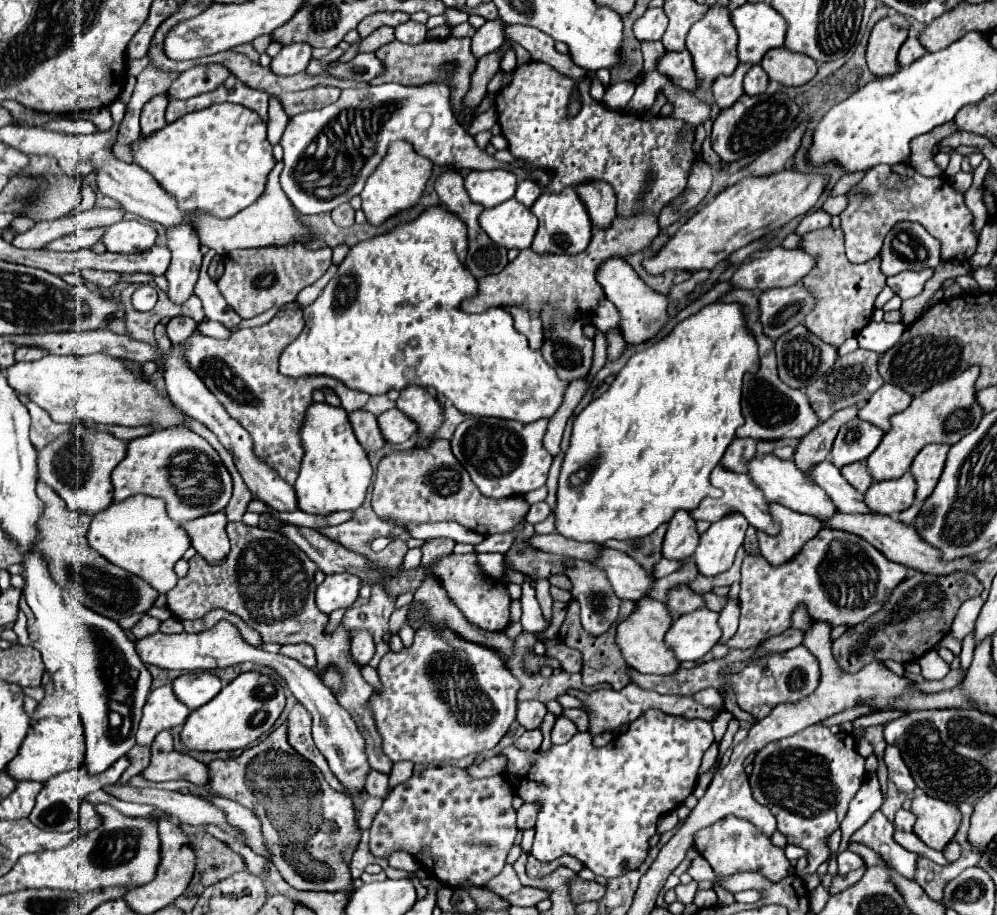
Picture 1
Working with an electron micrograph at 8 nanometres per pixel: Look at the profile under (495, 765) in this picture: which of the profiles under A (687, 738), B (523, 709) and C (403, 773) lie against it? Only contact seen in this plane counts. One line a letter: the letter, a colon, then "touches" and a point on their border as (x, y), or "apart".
A: touches (507, 762)
B: apart
C: apart

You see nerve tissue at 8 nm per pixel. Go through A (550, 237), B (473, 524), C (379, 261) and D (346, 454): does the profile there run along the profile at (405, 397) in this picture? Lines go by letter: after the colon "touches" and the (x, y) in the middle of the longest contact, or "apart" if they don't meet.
A: apart
B: touches (426, 445)
C: touches (414, 384)
D: apart

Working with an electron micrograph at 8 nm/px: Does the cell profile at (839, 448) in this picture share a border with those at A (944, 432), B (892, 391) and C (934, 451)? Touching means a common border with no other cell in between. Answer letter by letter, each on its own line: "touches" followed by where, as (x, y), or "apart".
A: touches (877, 445)
B: touches (871, 423)
C: apart

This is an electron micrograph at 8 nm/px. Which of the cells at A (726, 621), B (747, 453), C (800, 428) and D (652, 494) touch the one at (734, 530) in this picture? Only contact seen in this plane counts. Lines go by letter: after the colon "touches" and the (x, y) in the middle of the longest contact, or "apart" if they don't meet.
A: apart
B: apart
C: apart
D: apart

